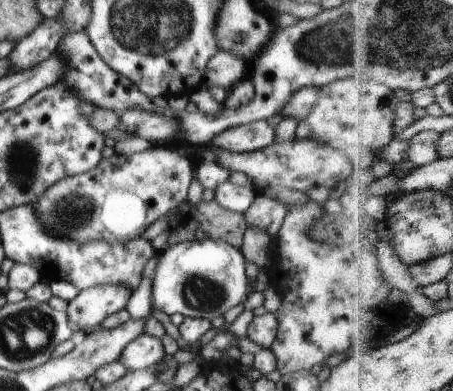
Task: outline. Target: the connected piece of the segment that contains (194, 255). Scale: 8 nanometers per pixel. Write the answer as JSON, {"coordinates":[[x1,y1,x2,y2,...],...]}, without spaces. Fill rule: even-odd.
{"coordinates":[[223,239,185,241,158,253,151,282,151,310,212,321,243,303,247,296,244,254]]}

